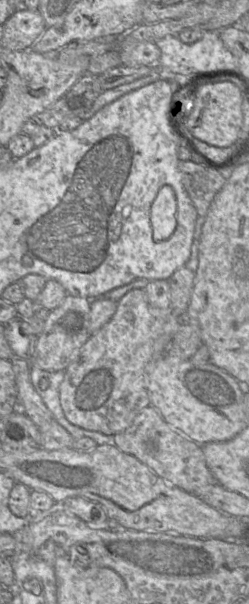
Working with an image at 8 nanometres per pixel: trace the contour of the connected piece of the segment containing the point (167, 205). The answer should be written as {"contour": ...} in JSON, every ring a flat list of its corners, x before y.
{"contour":[[164,185,157,193,150,211,153,240,168,239,176,229,177,202,173,188]]}

